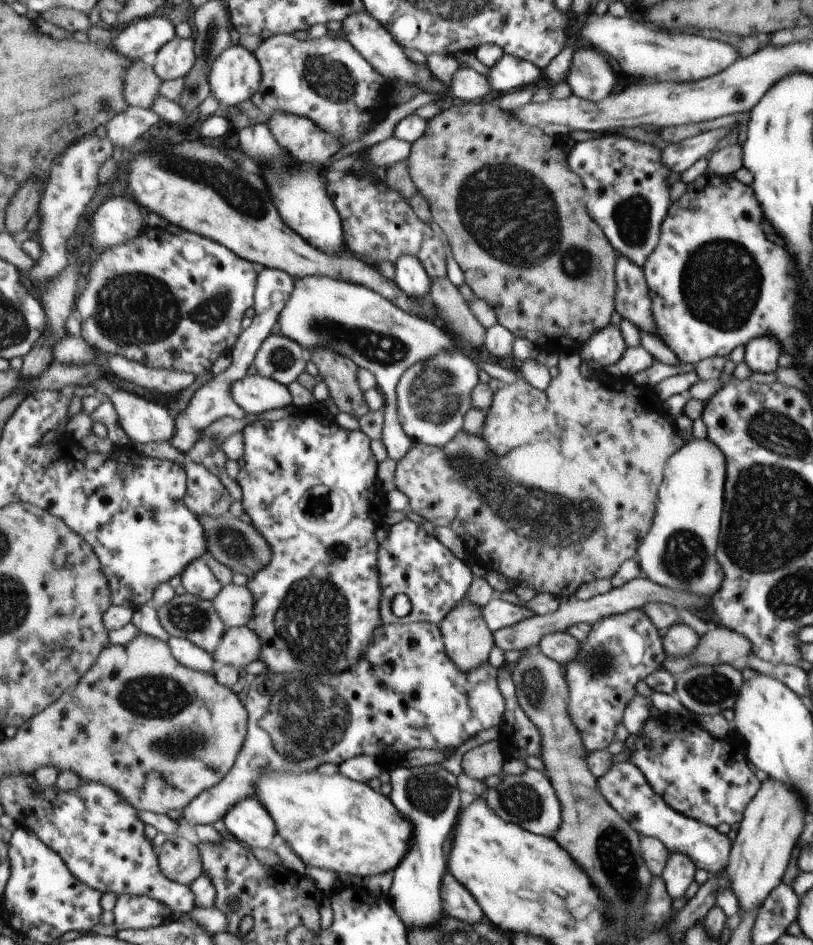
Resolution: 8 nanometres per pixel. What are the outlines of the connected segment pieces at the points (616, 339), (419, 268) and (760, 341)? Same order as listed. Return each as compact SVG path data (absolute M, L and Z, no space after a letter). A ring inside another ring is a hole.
M610 324L604 330L594 334L584 346L581 346L579 354L582 361L592 360L604 369L606 366L615 365L622 358L626 347L620 326Z
M402 255L394 265L393 280L400 286L402 292L406 292L406 296L414 296L418 300L431 300L431 278L416 256Z
M760 336L745 345L744 364L752 372L768 374L779 368L779 358L783 348L778 338L774 336Z

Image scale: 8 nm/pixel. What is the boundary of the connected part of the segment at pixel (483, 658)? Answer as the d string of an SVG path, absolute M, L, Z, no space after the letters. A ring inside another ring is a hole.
M462 600L445 616L445 620L439 628L444 636L446 653L453 658L454 664L458 664L458 668L464 669L465 672L472 672L488 661L490 650L494 648L494 638L486 624L482 607L472 604L470 600Z

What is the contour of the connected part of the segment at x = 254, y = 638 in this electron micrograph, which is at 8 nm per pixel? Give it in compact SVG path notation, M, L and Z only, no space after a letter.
M249 626L229 628L221 647L213 655L218 665L229 664L245 669L262 658L262 646L264 644L260 634Z

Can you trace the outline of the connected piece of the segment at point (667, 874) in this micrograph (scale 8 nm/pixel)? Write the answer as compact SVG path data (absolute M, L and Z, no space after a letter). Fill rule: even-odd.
M672 852L669 854L668 862L662 872L662 878L674 900L683 898L688 886L695 880L694 861L682 852Z

